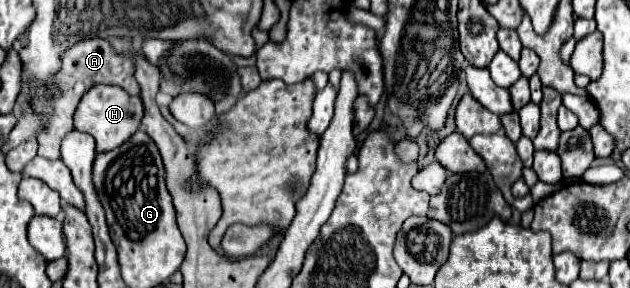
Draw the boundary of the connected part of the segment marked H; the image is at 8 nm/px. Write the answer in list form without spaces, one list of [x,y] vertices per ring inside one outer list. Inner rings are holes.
[[[96,84],[82,96],[74,116],[74,124],[76,130],[94,136],[96,152],[108,152],[108,148],[118,148],[118,144],[126,142],[138,130],[142,116],[144,112],[142,112],[140,96],[128,96],[120,86]]]

